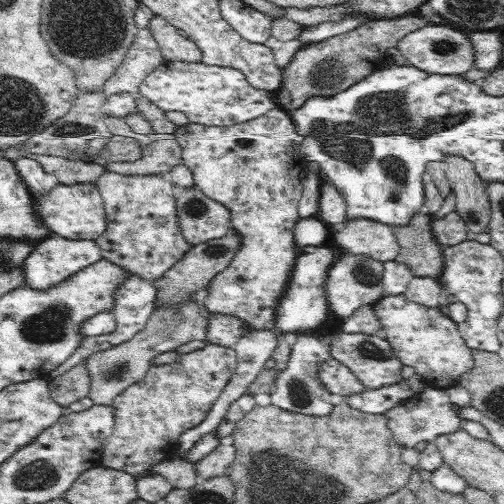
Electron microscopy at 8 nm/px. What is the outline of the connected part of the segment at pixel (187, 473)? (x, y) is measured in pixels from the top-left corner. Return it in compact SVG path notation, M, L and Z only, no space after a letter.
M173 457L155 462L151 466L151 472L163 476L174 489L192 490L192 487L196 486L195 463L188 462L183 458Z

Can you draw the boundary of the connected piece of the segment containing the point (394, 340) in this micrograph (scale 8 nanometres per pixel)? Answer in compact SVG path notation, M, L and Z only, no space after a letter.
M405 293L385 295L372 308L396 357L404 365L415 368L415 372L422 378L452 382L474 368L473 349L465 345L457 323L444 316L439 308L412 302Z

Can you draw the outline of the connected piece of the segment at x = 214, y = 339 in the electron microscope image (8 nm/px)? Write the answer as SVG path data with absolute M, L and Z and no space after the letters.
M211 314L208 319L206 338L210 343L232 348L246 332L246 326L235 317Z

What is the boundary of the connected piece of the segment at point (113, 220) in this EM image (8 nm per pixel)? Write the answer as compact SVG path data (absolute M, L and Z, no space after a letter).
M105 172L98 178L96 186L103 199L107 218L105 232L95 241L104 259L116 263L144 280L156 281L193 248L183 238L180 230L173 184L166 175L122 175Z

